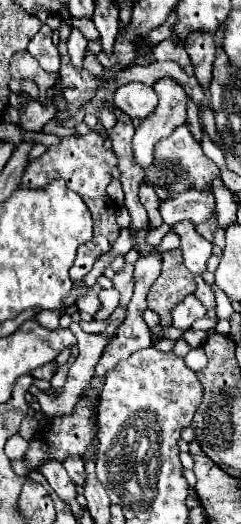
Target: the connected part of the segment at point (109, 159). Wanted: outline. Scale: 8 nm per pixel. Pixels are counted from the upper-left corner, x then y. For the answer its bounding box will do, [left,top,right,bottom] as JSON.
[21,131,119,281]

